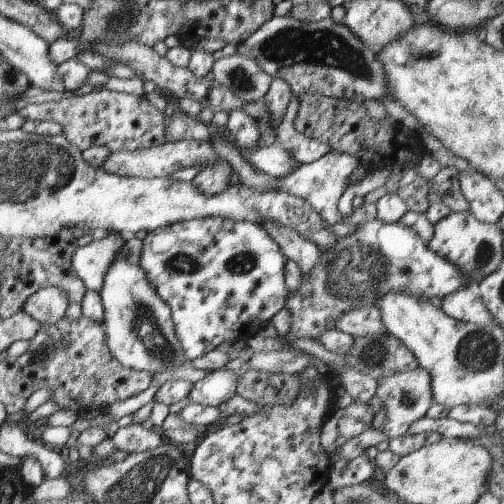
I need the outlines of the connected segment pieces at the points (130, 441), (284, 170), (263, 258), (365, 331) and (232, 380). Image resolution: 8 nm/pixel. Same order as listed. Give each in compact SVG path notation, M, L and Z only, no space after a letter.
M131 423L119 427L112 435L111 442L117 450L126 453L140 453L145 450L153 450L162 442L163 437L155 434L153 430L141 427L139 423Z
M277 143L267 147L253 146L247 150L239 150L237 146L234 147L249 166L257 172L264 172L271 178L286 177L298 165L289 158L289 152Z
M205 216L152 230L141 242L139 268L169 306L175 338L188 362L223 340L250 338L285 306L289 294L283 283L286 258L253 222Z
M374 304L346 310L335 320L335 329L350 334L352 337L377 336L377 334L384 336L386 333L379 310Z
M224 368L211 371L192 385L186 396L188 402L217 407L236 394L239 372L240 370L232 371Z

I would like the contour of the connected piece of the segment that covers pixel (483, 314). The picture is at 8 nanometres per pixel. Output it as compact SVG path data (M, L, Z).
M459 288L457 291L453 291L449 294L449 296L445 296L445 298L441 300L440 309L447 316L465 323L473 323L483 326L484 324L493 322L491 314L489 314L488 310L485 308L485 305L481 302L481 299L474 290L468 288Z

